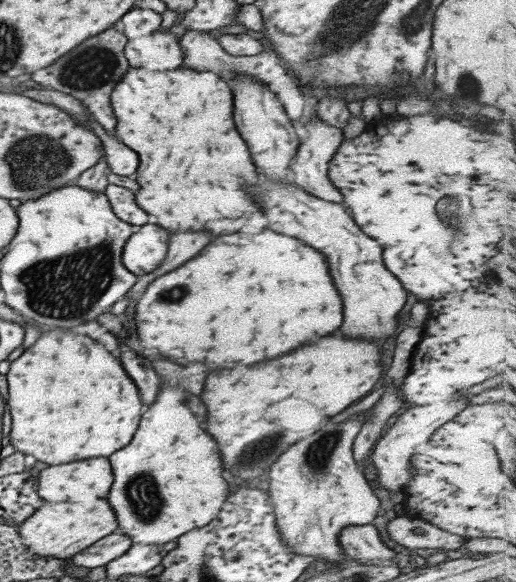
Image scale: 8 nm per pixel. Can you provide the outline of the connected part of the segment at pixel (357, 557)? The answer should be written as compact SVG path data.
M373 523L343 527L339 544L350 559L363 564L390 563L395 552L388 548Z

